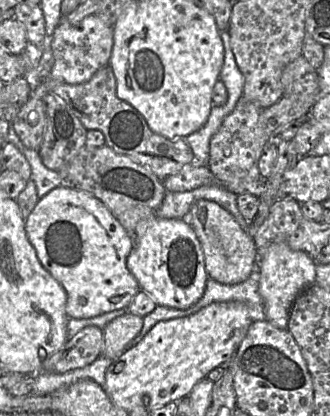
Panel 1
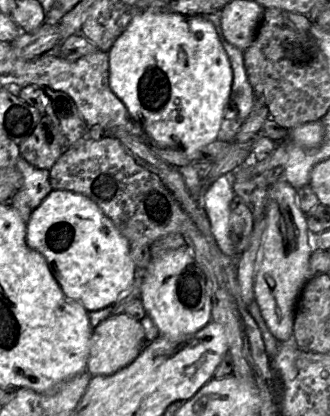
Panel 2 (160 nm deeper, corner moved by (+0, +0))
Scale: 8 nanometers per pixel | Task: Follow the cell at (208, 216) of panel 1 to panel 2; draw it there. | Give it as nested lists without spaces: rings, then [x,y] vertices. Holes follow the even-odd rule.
[[[145,10],[136,15],[124,32],[115,40],[108,51],[109,55],[109,85],[114,94],[126,106],[129,115],[139,123],[144,131],[144,137],[152,152],[169,165],[179,169],[193,197],[200,198],[203,194],[202,180],[199,178],[192,163],[201,157],[201,150],[218,139],[221,128],[224,109],[231,99],[231,88],[233,82],[233,71],[228,55],[223,48],[218,32],[214,24],[203,15],[183,15],[172,12],[161,12],[156,10]]]

